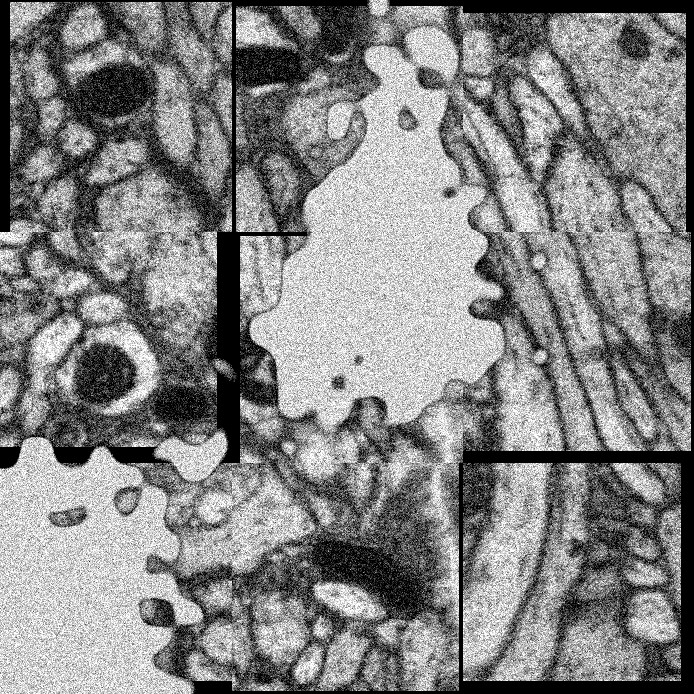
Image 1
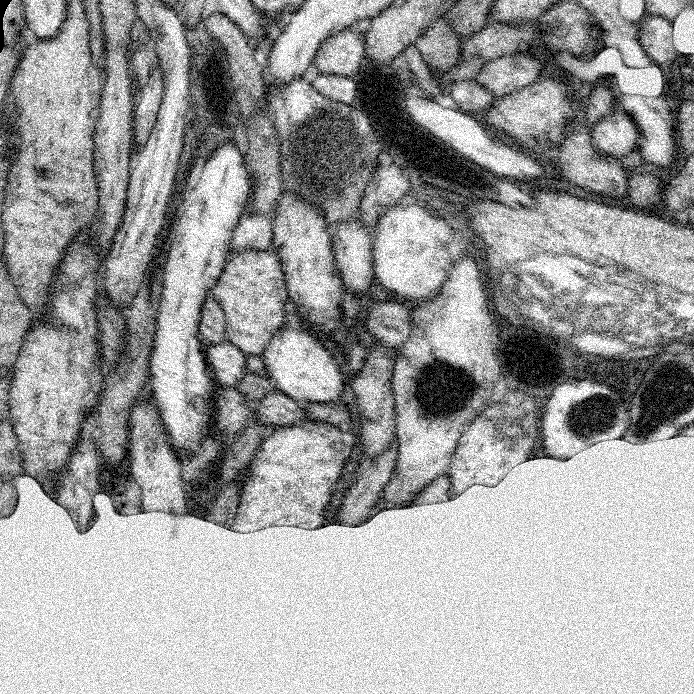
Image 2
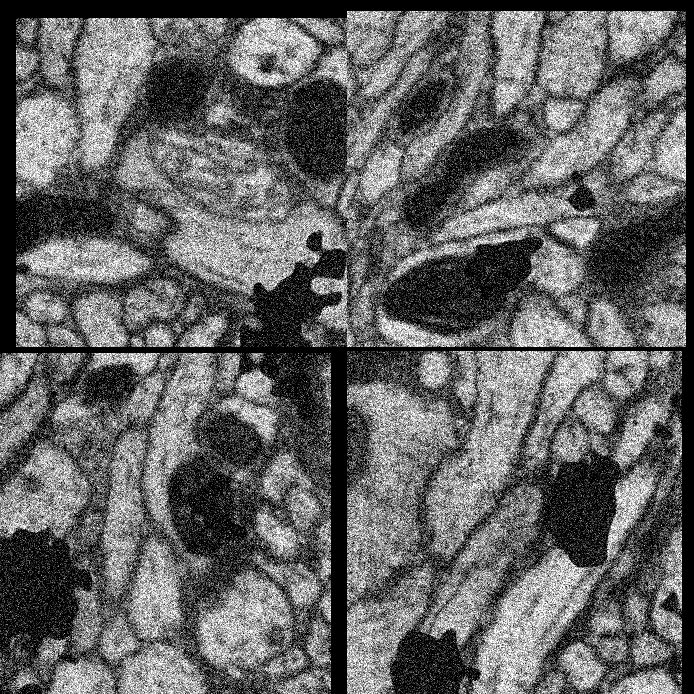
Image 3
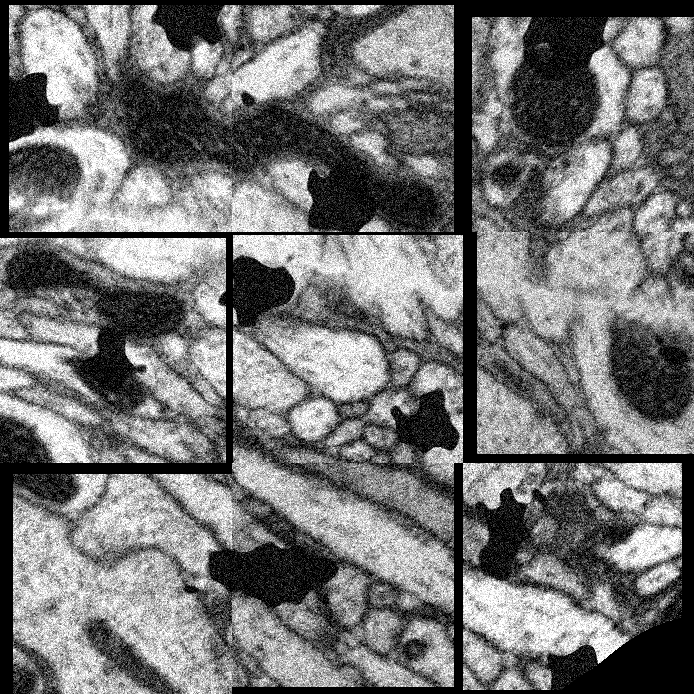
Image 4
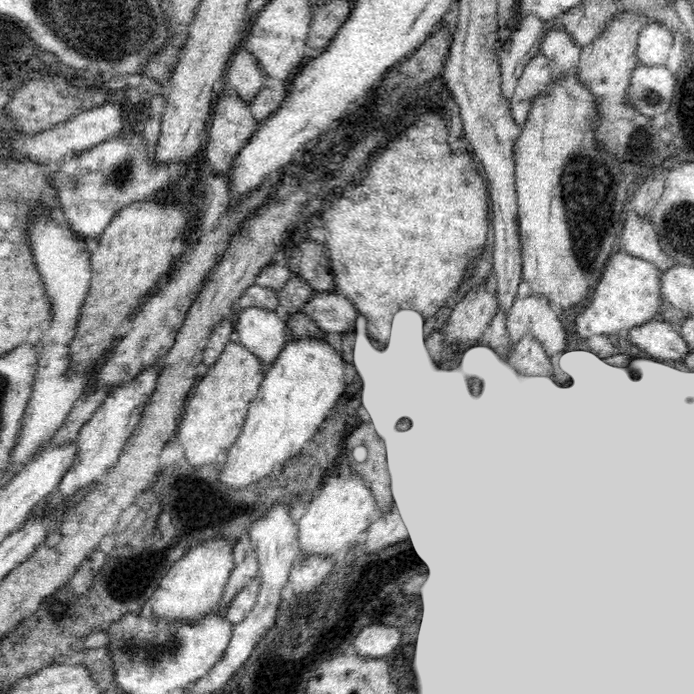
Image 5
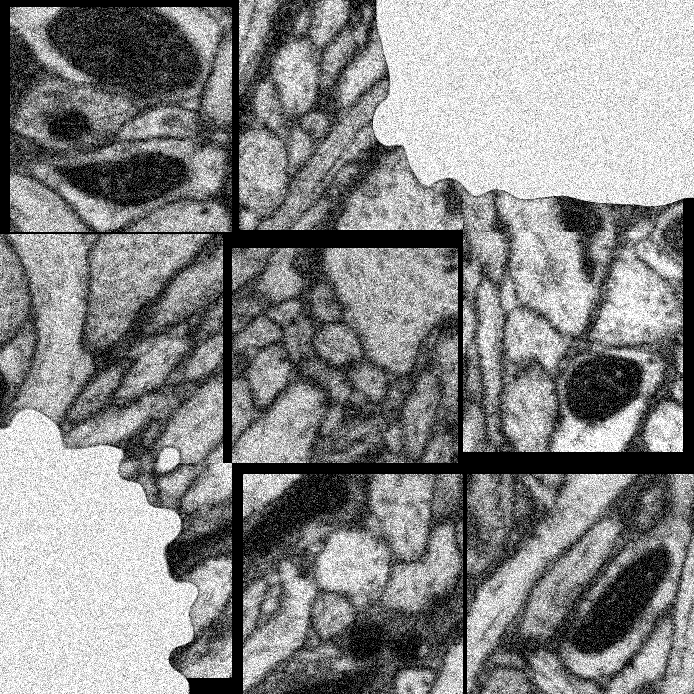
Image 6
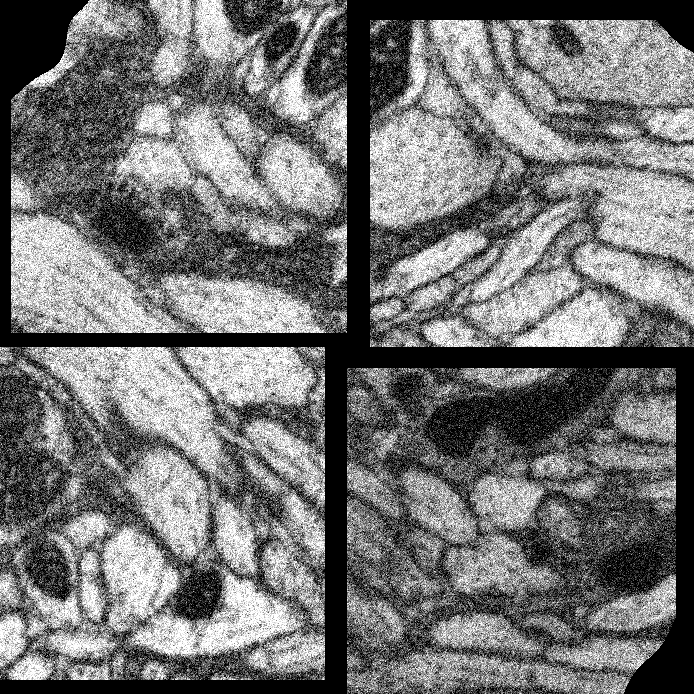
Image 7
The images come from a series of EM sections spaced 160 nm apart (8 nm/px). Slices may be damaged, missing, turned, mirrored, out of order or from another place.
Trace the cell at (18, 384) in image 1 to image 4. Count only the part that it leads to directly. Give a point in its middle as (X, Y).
(646, 100)

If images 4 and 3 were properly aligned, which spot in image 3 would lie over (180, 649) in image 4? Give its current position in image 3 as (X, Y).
(380, 518)

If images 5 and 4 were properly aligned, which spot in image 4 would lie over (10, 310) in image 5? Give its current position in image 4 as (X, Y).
(105, 556)

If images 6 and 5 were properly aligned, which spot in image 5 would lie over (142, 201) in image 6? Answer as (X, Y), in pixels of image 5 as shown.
(125, 202)

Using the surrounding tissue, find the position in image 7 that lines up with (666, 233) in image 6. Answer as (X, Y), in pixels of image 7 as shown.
(58, 543)

